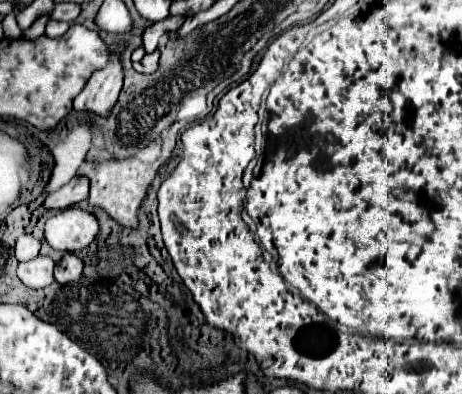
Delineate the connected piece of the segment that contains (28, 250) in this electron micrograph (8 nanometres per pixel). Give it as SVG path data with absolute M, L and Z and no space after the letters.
M22 235L16 241L16 259L18 261L30 261L40 253L40 241L32 235Z

